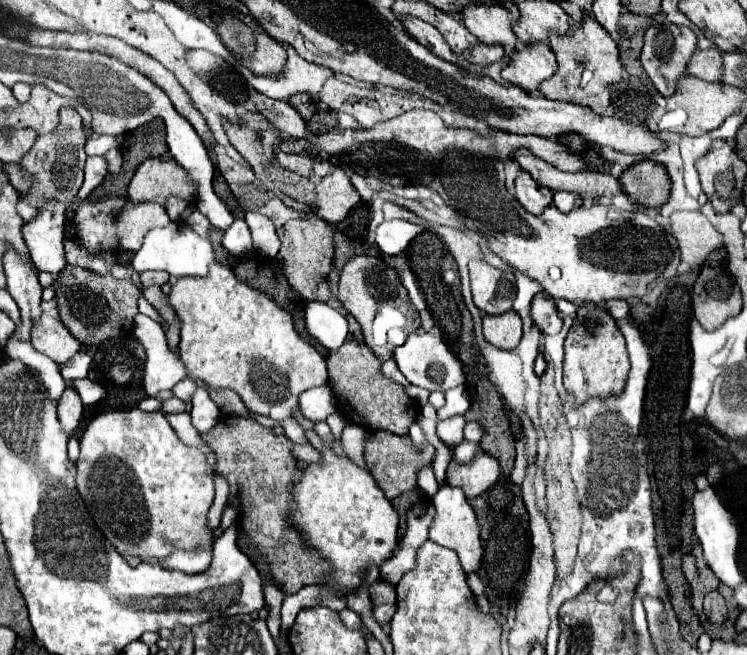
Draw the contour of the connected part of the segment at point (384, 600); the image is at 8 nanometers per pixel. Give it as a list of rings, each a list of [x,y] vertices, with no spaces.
[[[382,580],[382,584],[370,584],[368,592],[370,592],[370,598],[372,598],[374,606],[396,604],[396,588],[392,584],[384,582],[384,580]]]

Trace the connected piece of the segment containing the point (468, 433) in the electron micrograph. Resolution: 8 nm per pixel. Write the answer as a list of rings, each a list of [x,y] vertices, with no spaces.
[[[468,422],[466,424],[466,428],[464,428],[464,438],[466,440],[470,440],[470,442],[480,442],[480,438],[482,438],[482,426],[478,424],[478,422]]]

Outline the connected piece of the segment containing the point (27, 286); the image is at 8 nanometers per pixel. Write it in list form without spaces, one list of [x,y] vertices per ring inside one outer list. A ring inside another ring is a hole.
[[[12,248],[4,256],[4,270],[8,278],[8,292],[12,294],[12,298],[16,300],[22,312],[20,326],[16,328],[16,336],[20,340],[30,340],[30,330],[42,314],[40,310],[42,286],[38,282],[38,276],[32,272],[30,262],[16,256]]]

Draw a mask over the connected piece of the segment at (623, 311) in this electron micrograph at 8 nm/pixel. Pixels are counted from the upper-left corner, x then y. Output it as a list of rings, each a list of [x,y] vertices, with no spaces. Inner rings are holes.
[[[608,300],[606,310],[612,314],[614,320],[620,320],[620,318],[628,316],[628,302],[626,300]]]

